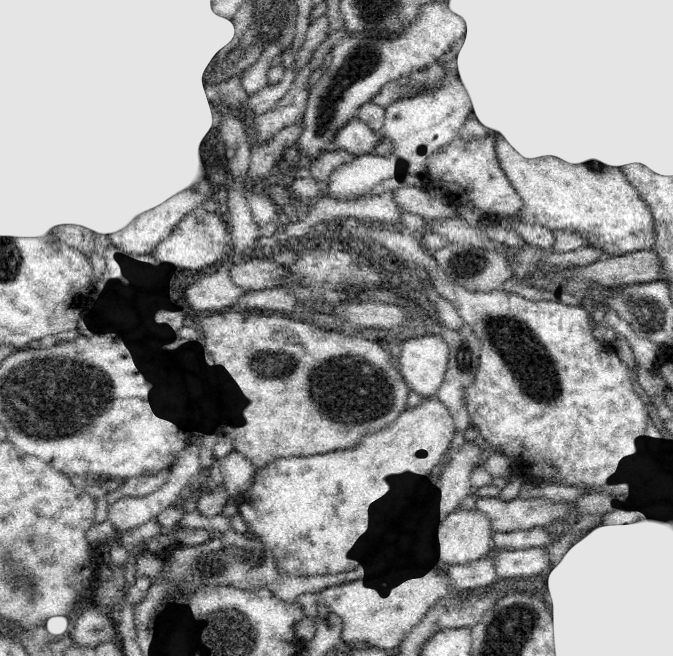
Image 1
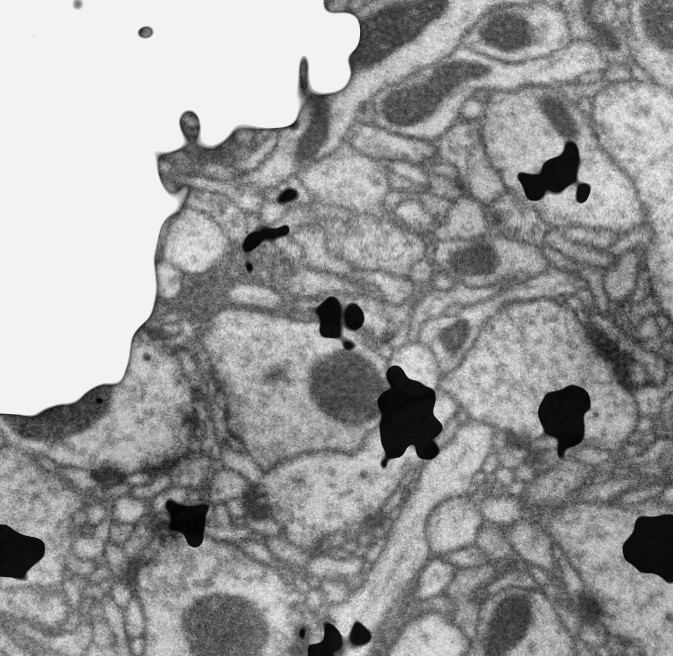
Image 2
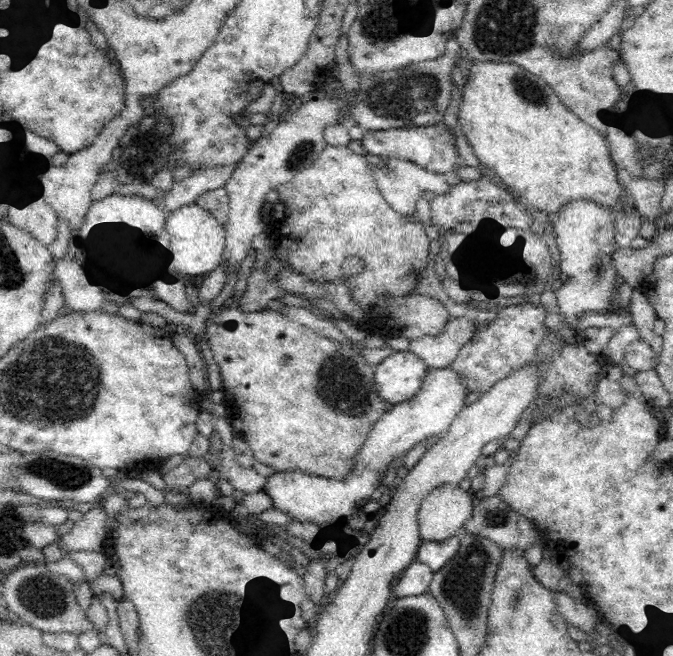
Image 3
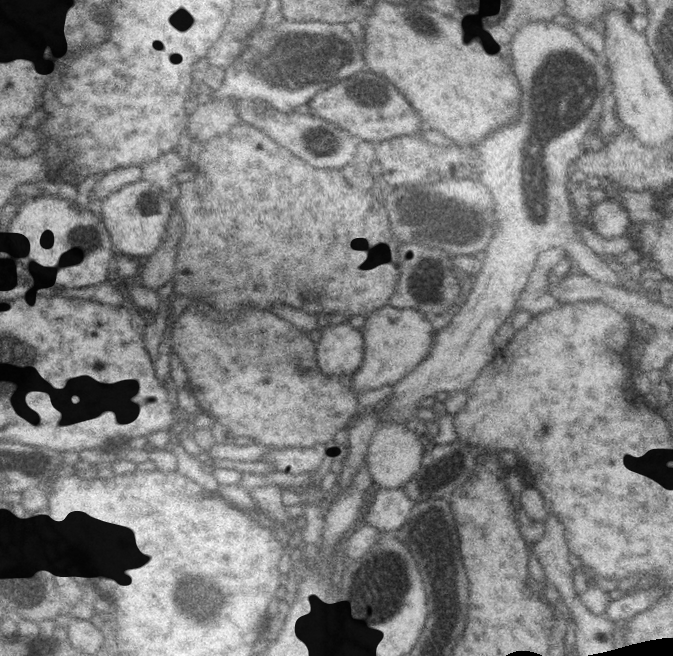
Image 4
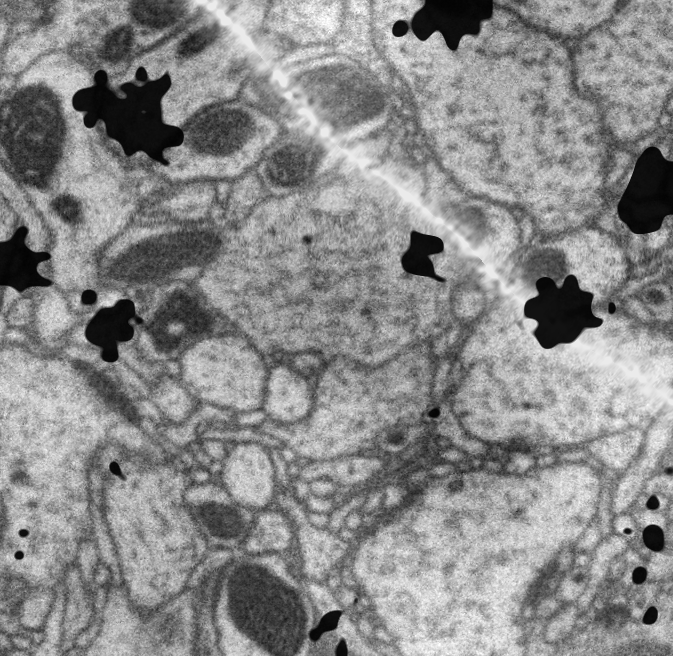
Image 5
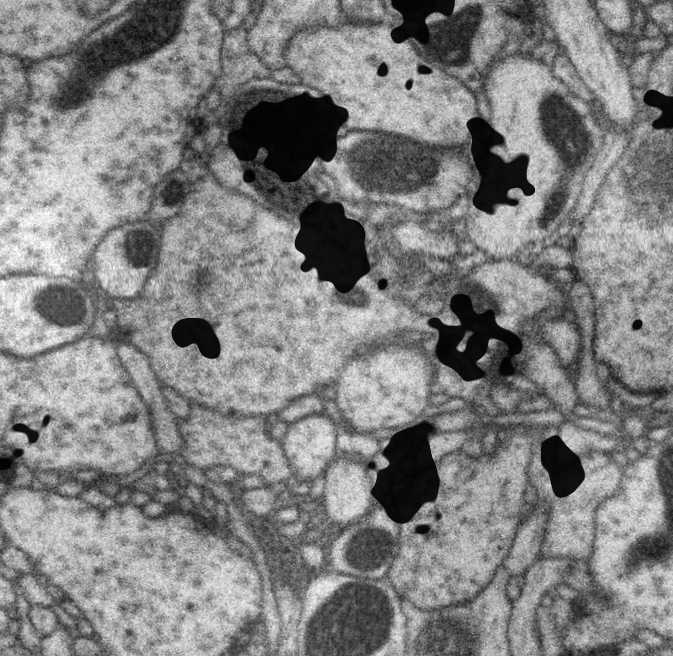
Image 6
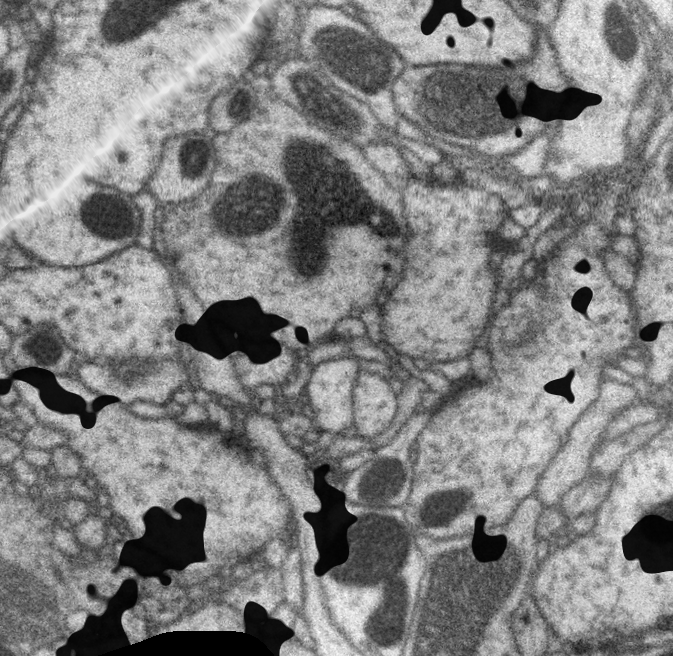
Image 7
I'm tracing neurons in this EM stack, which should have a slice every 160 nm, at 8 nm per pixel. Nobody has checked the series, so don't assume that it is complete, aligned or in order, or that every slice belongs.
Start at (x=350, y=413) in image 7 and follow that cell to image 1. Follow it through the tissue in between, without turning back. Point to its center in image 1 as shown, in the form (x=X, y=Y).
(x=424, y=359)

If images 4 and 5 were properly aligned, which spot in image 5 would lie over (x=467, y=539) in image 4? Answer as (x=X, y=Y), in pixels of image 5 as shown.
(x=170, y=580)

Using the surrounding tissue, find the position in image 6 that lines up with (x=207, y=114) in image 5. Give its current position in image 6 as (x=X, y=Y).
(x=388, y=145)

